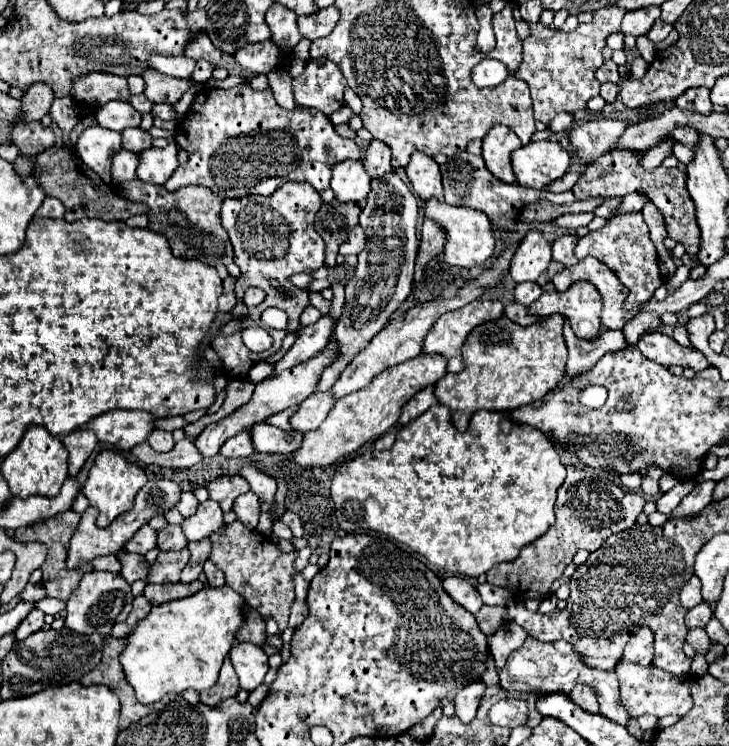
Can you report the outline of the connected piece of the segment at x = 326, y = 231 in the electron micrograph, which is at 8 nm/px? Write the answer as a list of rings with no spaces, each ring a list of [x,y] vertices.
[[[331,201],[323,203],[317,217],[315,217],[315,229],[325,241],[325,265],[335,267],[335,257],[339,251],[339,245],[345,243],[349,237],[349,231],[359,225],[361,207],[357,203],[341,203]]]

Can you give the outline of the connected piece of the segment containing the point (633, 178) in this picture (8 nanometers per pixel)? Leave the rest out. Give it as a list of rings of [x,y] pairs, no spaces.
[[[615,149],[607,155],[601,155],[601,159],[597,159],[595,163],[587,165],[581,179],[573,185],[573,193],[577,199],[591,199],[591,197],[623,199],[629,193],[641,193],[649,201],[653,201],[657,205],[657,209],[665,215],[669,237],[675,239],[677,243],[683,243],[687,255],[689,255],[689,251],[697,251],[697,247],[699,247],[701,235],[697,235],[693,199],[689,199],[689,193],[685,191],[685,175],[679,169],[657,167],[653,171],[647,171],[641,167],[641,163],[637,161],[637,155],[633,151]]]

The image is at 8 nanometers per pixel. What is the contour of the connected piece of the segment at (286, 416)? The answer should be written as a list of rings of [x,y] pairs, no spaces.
[[[289,407],[289,409],[285,409],[285,411],[279,411],[277,415],[271,415],[271,417],[267,419],[267,423],[269,423],[269,425],[275,425],[275,427],[279,427],[279,429],[290,431],[292,427],[289,419],[291,419],[291,415],[293,415],[295,411],[297,411],[297,407]]]

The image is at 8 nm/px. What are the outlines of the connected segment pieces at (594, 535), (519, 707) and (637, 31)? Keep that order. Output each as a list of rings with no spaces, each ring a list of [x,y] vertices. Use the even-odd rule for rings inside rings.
[[[567,467],[567,479],[557,493],[555,525],[549,527],[543,537],[523,547],[515,561],[491,567],[491,571],[487,573],[487,581],[509,589],[519,599],[533,597],[537,601],[543,601],[551,593],[551,583],[563,575],[565,567],[573,561],[573,555],[579,549],[595,551],[605,543],[609,535],[621,533],[635,525],[635,519],[643,511],[643,505],[645,497],[641,493],[619,487],[607,473],[593,471],[587,467]]]
[[[501,699],[491,707],[489,719],[503,727],[527,725],[527,703],[521,699]]]
[[[659,7],[627,11],[623,17],[623,23],[621,23],[621,29],[623,29],[623,33],[629,33],[635,37],[645,35],[653,27],[653,23],[659,19],[659,15],[661,15]]]

